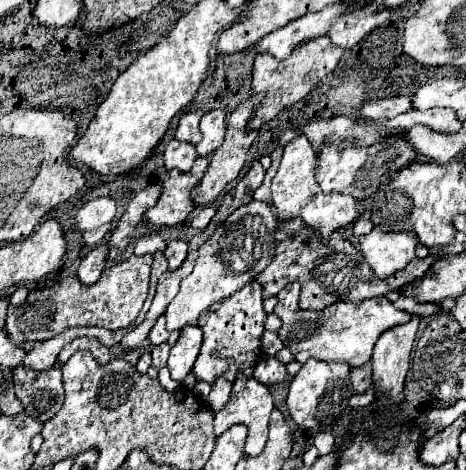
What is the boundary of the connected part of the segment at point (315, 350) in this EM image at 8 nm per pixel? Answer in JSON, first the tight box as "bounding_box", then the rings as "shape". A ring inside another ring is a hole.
{"bounding_box":[278,297,410,367],"shape":[[[372,297],[360,305],[354,303],[334,303],[322,311],[294,311],[290,319],[282,321],[278,331],[284,347],[288,347],[298,363],[314,357],[320,361],[346,361],[352,367],[362,367],[372,357],[372,347],[376,339],[388,329],[402,325],[410,319],[410,313],[394,309],[386,297]]]}

